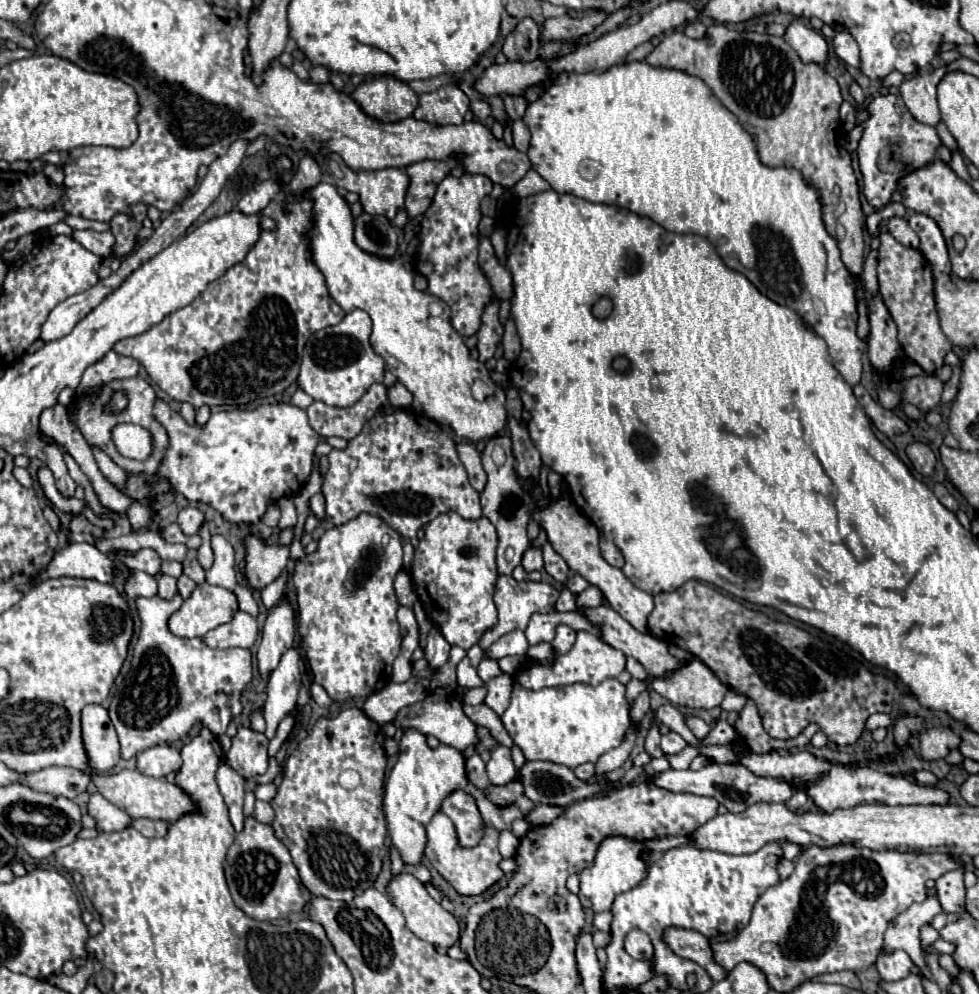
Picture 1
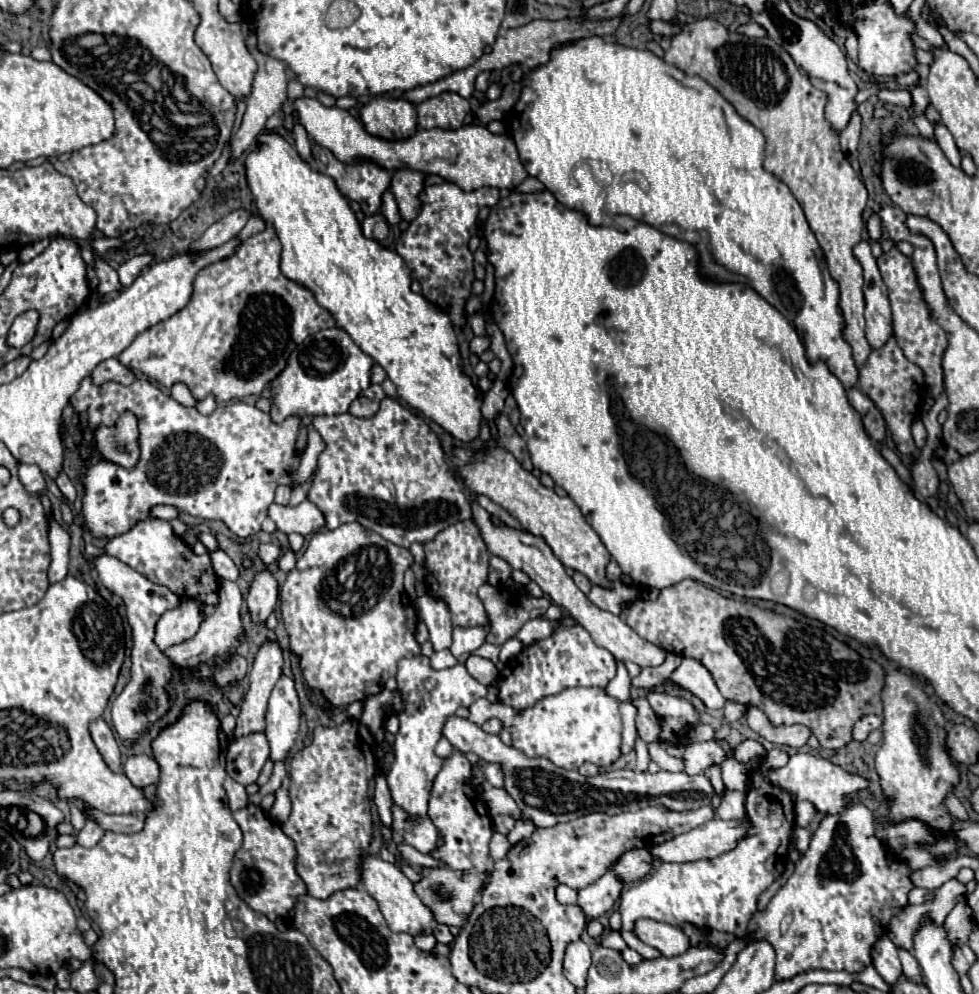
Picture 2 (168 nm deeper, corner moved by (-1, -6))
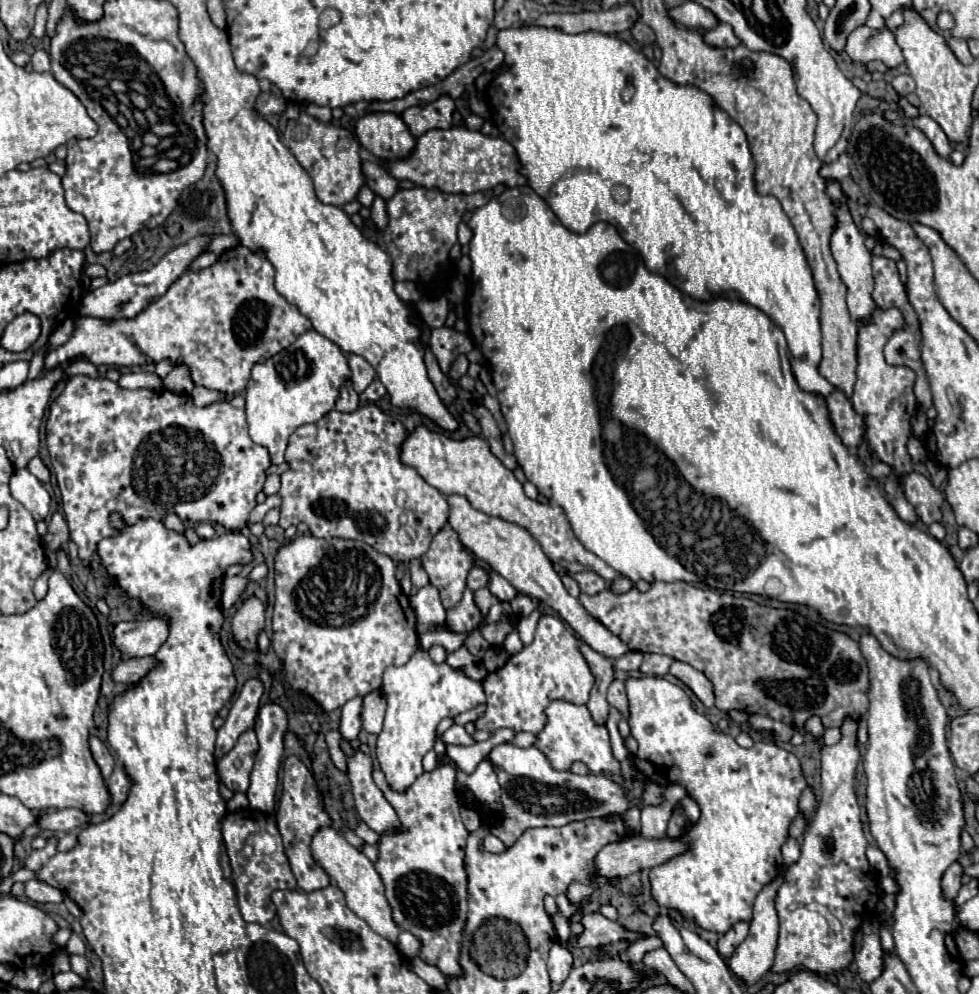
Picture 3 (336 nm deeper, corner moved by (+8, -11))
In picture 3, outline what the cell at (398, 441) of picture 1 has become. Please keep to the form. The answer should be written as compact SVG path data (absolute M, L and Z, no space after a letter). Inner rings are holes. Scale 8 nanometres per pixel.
M364 405L352 413L340 413L332 409L328 415L318 419L316 423L300 425L288 441L286 463L288 471L280 475L280 527L288 529L296 523L306 523L314 537L330 539L358 539L388 555L392 561L410 561L414 557L422 557L428 551L432 537L446 525L448 521L448 501L438 489L430 487L414 467L408 467L400 461L400 445L406 439L406 429L402 423L386 413L382 413L376 405ZM398 491L406 493L404 507L396 505Z

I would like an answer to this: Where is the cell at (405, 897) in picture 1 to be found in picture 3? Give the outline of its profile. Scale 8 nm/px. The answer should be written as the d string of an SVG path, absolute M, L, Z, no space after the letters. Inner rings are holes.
M320 827L316 831L316 835L312 837L310 849L312 849L314 861L328 873L330 879L336 881L336 885L346 895L346 905L358 917L362 917L378 935L382 935L390 943L396 943L396 939L400 935L400 929L392 921L392 909L390 909L390 905L384 897L384 885L382 885L372 861L362 851L352 847L334 827Z

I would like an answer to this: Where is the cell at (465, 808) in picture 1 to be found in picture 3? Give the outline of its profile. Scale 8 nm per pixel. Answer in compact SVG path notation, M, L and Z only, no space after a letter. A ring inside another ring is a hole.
M440 765L432 773L422 773L404 793L390 789L382 771L374 771L374 783L380 787L388 803L394 807L400 819L400 831L384 831L376 845L378 861L374 863L384 887L386 899L392 907L392 917L402 931L410 931L420 939L420 959L428 965L438 967L444 975L462 975L460 967L460 947L462 931L466 925L466 869L464 869L464 849L468 831L460 819L460 799L456 791L456 777L452 765Z

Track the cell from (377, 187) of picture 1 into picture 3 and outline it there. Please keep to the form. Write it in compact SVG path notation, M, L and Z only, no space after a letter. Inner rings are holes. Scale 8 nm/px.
M306 111L300 113L298 119L290 119L286 123L286 129L282 133L286 147L290 153L296 157L296 161L308 171L308 175L314 181L316 195L322 203L330 205L346 205L356 199L358 189L364 185L364 175L362 175L362 161L360 161L360 145L352 131L332 125L332 123L322 123L314 117L310 117Z

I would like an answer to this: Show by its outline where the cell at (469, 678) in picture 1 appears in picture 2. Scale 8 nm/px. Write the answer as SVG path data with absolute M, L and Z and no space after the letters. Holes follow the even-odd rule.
M413 656L403 658L399 662L397 690L405 700L405 710L399 712L401 728L395 736L393 744L395 762L387 774L387 784L393 802L407 812L409 820L415 820L417 816L427 818L427 804L429 794L433 790L433 778L439 774L445 762L433 752L435 744L441 738L441 728L459 706L471 706L477 698L483 698L487 694L487 686L479 684L463 664L457 664L447 670L433 670L429 666L429 658Z

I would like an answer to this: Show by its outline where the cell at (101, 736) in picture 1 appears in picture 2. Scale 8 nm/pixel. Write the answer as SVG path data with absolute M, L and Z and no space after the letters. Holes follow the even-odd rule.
M97 718L91 722L89 726L91 738L99 750L99 754L103 756L105 764L109 766L109 770L113 772L121 772L121 760L119 760L119 746L115 740L113 730L109 728L109 724L103 718Z

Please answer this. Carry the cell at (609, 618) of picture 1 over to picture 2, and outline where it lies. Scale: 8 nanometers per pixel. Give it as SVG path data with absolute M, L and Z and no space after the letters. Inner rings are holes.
M473 502L473 520L477 522L483 540L487 542L487 548L491 554L507 560L513 568L523 570L525 574L529 574L529 578L533 582L539 584L539 588L543 590L543 594L549 596L551 602L563 606L575 620L577 624L581 624L593 638L593 642L605 650L609 650L617 660L621 662L635 662L641 668L645 666L661 666L665 662L665 650L661 650L659 646L643 640L633 628L627 626L627 622L621 616L615 616L611 612L605 612L601 608L597 608L595 604L591 604L591 600L575 586L575 582L567 576L563 564L553 556L551 548L543 542L543 538L533 536L529 532L519 532L513 528L497 528L493 526L493 522L489 520L489 514Z

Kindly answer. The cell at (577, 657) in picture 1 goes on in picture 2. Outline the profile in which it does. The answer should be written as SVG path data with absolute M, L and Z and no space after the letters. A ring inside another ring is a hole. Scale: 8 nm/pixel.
M583 626L557 628L555 634L523 648L519 656L515 656L503 666L497 678L499 700L503 704L511 704L517 710L523 710L539 702L543 696L559 694L561 690L571 686L605 688L613 680L615 672L617 672L617 658L609 650L599 648Z

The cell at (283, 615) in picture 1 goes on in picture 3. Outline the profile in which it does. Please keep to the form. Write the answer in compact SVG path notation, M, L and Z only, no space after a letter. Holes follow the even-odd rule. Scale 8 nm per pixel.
M250 679L244 683L224 725L218 729L216 751L214 751L216 761L220 761L236 745L238 737L254 725L254 717L258 713L258 703L260 703L262 693L264 693L264 687L260 679Z

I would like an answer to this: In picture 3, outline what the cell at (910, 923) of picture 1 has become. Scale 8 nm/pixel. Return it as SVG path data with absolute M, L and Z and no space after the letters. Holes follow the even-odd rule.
M956 861L956 863L952 863L952 865L946 869L946 873L944 873L944 877L942 877L942 891L944 891L944 895L946 895L948 899L954 899L954 897L956 897L960 885L962 885L960 879L962 879L962 865Z

